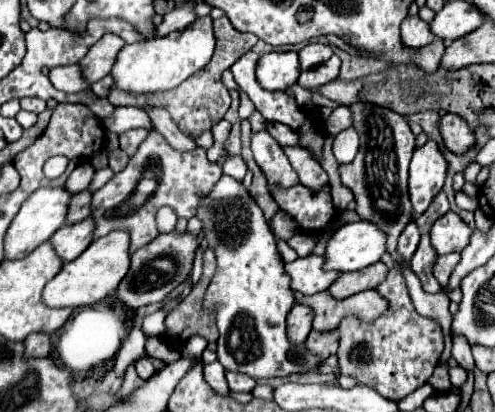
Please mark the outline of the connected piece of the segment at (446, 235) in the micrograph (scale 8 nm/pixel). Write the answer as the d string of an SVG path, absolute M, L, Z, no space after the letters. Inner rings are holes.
M456 212L444 214L444 218L438 218L430 230L432 246L436 254L450 254L450 252L462 252L470 242L472 230L462 222L462 218Z

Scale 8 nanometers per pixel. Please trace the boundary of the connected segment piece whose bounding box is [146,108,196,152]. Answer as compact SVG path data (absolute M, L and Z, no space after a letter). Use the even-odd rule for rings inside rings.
M152 108L152 110L148 110L146 114L148 114L150 122L152 122L152 128L156 128L156 132L164 134L166 140L168 140L176 150L186 152L186 150L194 150L194 148L196 148L196 144L194 144L188 136L184 136L184 134L180 132L180 128L174 124L174 120L170 118L170 114L168 114L164 108Z

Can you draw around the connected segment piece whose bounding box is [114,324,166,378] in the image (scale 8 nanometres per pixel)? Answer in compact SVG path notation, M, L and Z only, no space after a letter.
M136 324L136 326L130 330L126 342L122 344L122 348L120 348L118 356L116 356L116 364L114 364L114 372L116 372L116 376L122 378L124 372L126 372L126 366L128 366L132 360L136 360L136 358L148 358L149 360L152 360L157 371L160 370L160 368L164 368L166 364L163 361L146 356L146 339L142 338L144 338L144 336L142 336L142 332L140 332L140 326Z

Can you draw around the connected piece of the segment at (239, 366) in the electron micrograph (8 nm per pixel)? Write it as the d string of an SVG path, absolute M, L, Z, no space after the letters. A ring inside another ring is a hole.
M222 176L214 190L202 198L198 214L202 220L202 240L206 240L208 248L216 252L218 258L218 268L216 274L206 290L204 306L216 312L216 324L220 330L218 338L218 362L226 370L242 372L252 376L254 380L260 378L274 378L274 376L290 376L290 374L306 374L306 372L316 372L318 366L324 362L318 354L308 352L302 344L292 344L286 336L286 314L290 308L296 304L294 294L290 290L290 278L284 272L284 264L280 260L278 248L276 248L276 238L262 214L262 210L252 202L250 194L244 190L242 182Z

